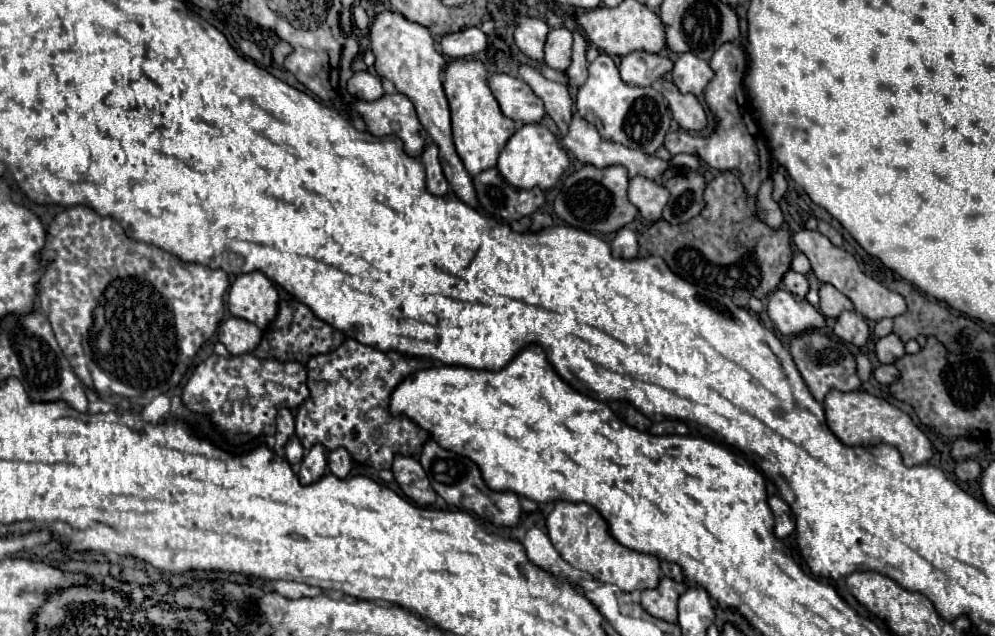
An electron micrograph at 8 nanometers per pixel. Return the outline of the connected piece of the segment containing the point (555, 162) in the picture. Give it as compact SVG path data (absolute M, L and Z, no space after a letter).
M528 123L522 129L518 129L508 139L508 143L498 159L498 171L502 173L502 177L510 185L520 187L520 189L534 189L534 187L550 189L556 185L556 181L562 177L562 173L568 169L568 165L570 165L568 155L562 147L558 147L554 133L538 123Z

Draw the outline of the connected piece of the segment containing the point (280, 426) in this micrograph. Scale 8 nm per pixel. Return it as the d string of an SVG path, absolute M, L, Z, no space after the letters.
M280 409L276 417L276 449L284 449L286 441L294 435L294 417L288 409Z

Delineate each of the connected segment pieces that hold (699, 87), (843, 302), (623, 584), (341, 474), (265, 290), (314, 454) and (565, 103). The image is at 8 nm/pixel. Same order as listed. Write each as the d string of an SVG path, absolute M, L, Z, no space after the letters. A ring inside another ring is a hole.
M682 53L672 69L672 83L682 93L700 95L712 77L714 71L710 69L708 61L698 59L694 53Z
M822 285L818 309L824 317L838 317L842 311L854 311L854 305L834 285Z
M558 501L554 511L546 519L548 537L552 545L558 549L564 561L572 567L590 573L600 583L612 583L626 593L634 589L654 589L660 581L660 561L652 555L644 555L620 545L608 531L608 523L604 517L586 503L570 503Z
M334 449L328 453L328 469L334 475L338 475L338 479L346 479L350 473L350 467L352 467L352 461L346 449Z
M260 271L238 275L228 293L228 309L232 315L264 329L278 311L278 291Z
M314 445L304 461L302 461L302 467L300 467L300 473L298 473L298 479L300 483L314 483L318 479L322 479L322 475L326 473L326 449L322 445Z
M520 65L518 67L518 77L530 85L534 95L538 95L544 101L546 113L556 121L558 129L566 133L568 123L572 119L572 99L570 91L566 85L550 81L540 75L540 71L532 69L530 65Z

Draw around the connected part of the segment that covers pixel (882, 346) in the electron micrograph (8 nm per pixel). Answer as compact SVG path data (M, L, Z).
M890 333L890 335L876 341L876 357L878 357L880 363L894 363L896 359L900 359L904 355L906 355L904 343L894 333Z

